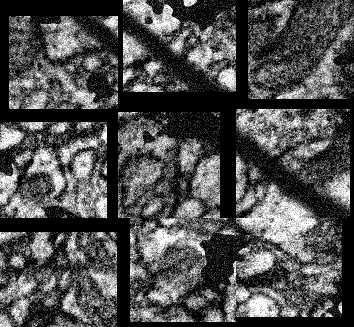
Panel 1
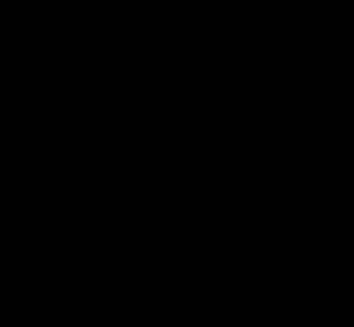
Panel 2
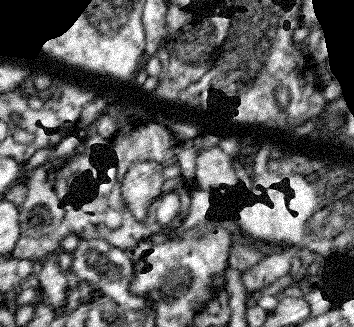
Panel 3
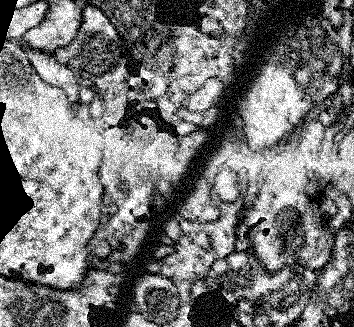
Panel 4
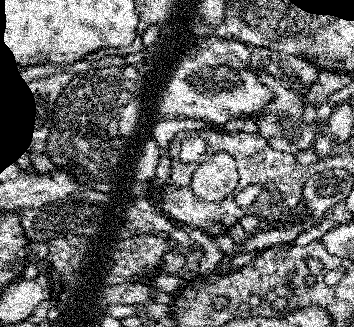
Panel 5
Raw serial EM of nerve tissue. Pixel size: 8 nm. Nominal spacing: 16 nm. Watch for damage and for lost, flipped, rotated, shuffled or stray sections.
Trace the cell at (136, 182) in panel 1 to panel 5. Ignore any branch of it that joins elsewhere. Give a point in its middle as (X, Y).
(213, 181)

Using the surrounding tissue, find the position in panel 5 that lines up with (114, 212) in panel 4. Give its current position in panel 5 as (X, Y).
(245, 305)

